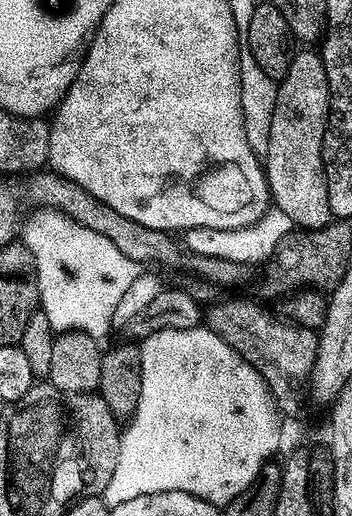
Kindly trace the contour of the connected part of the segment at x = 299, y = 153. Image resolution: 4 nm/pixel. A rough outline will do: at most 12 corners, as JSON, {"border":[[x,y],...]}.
{"border":[[297,51],[278,84],[270,200],[297,229],[334,220],[322,142],[328,83]]}

